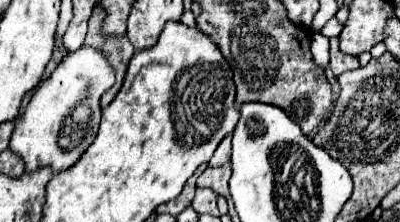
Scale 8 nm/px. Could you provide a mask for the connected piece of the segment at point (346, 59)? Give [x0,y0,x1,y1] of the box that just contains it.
[329,37,359,77]

